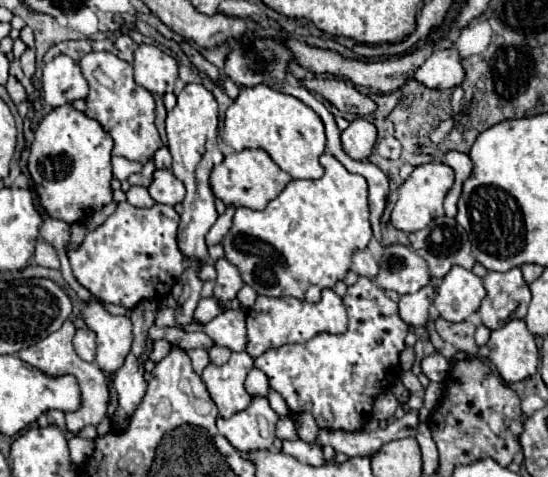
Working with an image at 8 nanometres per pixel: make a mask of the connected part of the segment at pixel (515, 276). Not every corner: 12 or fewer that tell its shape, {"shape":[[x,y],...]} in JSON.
{"shape":[[519,268],[489,272],[479,316],[497,330],[527,314]]}

